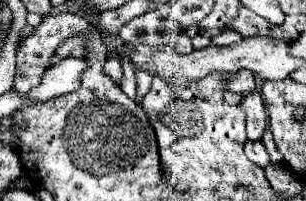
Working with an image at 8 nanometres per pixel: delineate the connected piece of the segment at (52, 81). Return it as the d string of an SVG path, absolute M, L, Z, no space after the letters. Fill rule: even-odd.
M75 57L61 59L57 65L47 69L41 85L35 87L35 91L31 91L31 99L49 99L55 95L75 91L79 87L79 77L85 67L87 65L81 59Z

